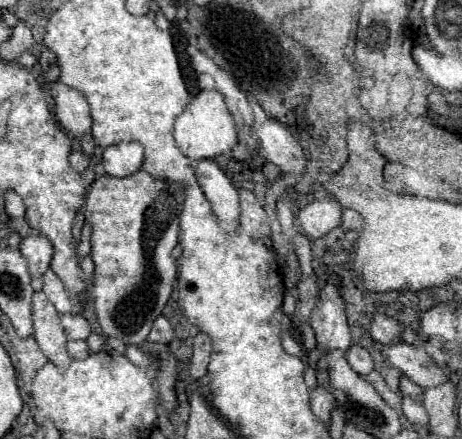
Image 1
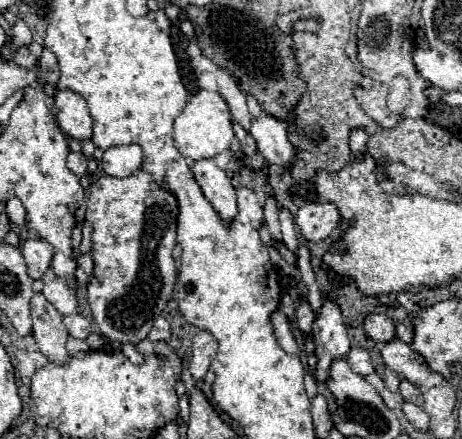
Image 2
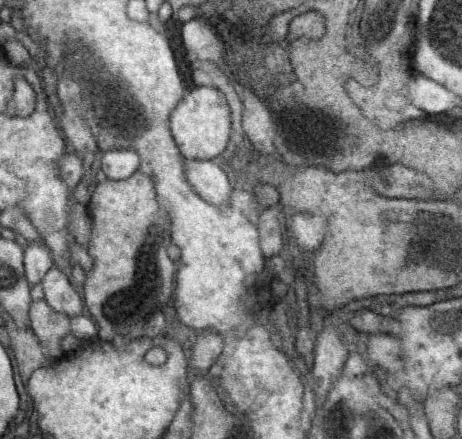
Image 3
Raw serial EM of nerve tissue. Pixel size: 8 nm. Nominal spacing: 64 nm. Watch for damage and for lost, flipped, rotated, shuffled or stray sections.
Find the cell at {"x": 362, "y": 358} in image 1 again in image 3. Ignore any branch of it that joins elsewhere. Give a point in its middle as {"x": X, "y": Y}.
{"x": 355, "y": 367}

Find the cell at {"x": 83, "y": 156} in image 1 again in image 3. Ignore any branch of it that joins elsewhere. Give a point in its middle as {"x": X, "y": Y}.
{"x": 72, "y": 170}

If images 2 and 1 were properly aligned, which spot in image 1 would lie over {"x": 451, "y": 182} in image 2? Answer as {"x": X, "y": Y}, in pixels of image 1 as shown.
{"x": 451, "y": 182}

